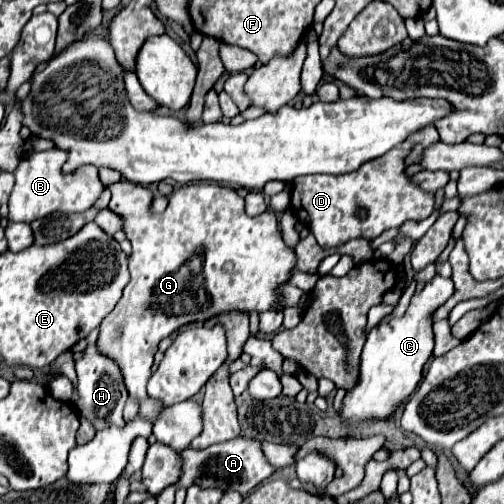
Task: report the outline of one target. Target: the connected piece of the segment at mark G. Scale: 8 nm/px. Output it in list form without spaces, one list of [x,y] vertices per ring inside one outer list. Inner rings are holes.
[[[120,180],[108,186],[108,190],[112,192],[108,210],[122,218],[122,230],[132,244],[132,254],[128,256],[130,282],[126,284],[116,308],[100,324],[98,350],[120,364],[130,396],[140,402],[140,416],[154,422],[164,408],[146,394],[146,384],[160,340],[172,336],[186,324],[202,324],[224,312],[262,314],[266,310],[284,310],[276,290],[290,280],[296,266],[296,254],[282,240],[274,212],[268,210],[254,218],[248,216],[244,212],[244,198],[240,198],[232,186],[212,182],[180,186],[170,196],[170,204],[162,214],[154,214],[150,210],[152,192],[142,184]]]

